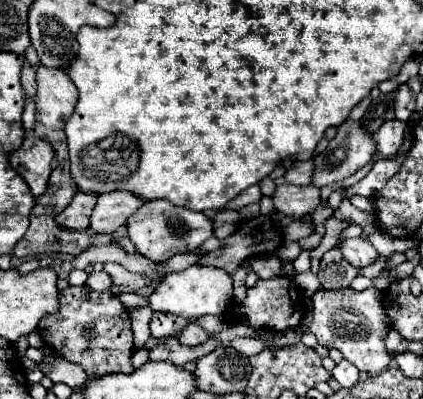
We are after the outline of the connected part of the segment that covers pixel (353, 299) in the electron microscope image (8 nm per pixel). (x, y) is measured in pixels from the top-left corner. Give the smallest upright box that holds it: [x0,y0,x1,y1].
[308,275,390,375]

